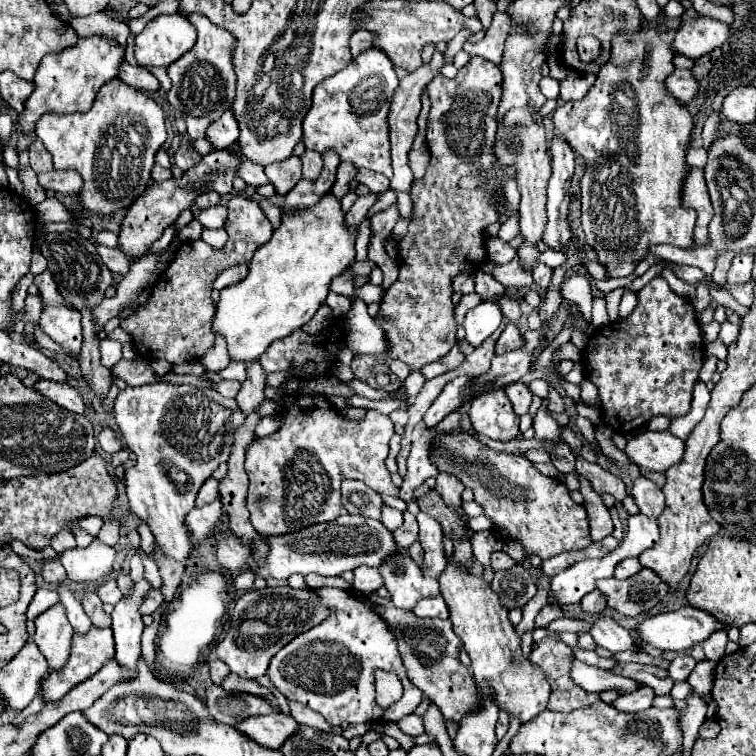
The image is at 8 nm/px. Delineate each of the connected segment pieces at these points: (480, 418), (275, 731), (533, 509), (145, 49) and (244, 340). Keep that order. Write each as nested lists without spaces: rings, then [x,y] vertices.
[[[504,390],[482,394],[470,402],[468,410],[472,428],[492,440],[510,442],[518,436],[518,416]]]
[[[266,714],[266,716],[252,716],[242,722],[236,722],[234,728],[264,748],[276,750],[284,744],[284,738],[296,732],[298,722],[286,714]]]
[[[462,432],[458,436],[442,436],[442,438],[438,438],[432,460],[434,460],[438,470],[456,474],[464,482],[466,488],[472,488],[474,500],[484,508],[484,514],[492,520],[492,528],[500,534],[502,540],[520,542],[524,546],[526,556],[536,554],[542,560],[548,560],[548,558],[552,558],[556,554],[560,554],[560,552],[582,550],[582,548],[586,548],[590,544],[590,528],[588,528],[586,508],[582,504],[576,504],[570,498],[568,488],[560,480],[554,480],[554,478],[548,478],[548,476],[540,474],[528,458],[490,450],[488,446],[480,444],[470,434]]]
[[[160,14],[134,38],[134,58],[140,66],[170,66],[196,42],[196,28],[180,14]]]
[[[326,194],[312,208],[282,214],[280,228],[274,230],[272,238],[264,246],[260,246],[248,262],[248,276],[236,286],[226,286],[224,290],[220,290],[220,300],[212,318],[212,332],[224,336],[230,362],[254,362],[266,352],[266,348],[274,340],[286,338],[294,330],[302,328],[326,300],[332,278],[344,272],[354,262],[354,240],[356,232],[346,230],[344,212],[340,208],[340,202],[336,202],[332,194]]]

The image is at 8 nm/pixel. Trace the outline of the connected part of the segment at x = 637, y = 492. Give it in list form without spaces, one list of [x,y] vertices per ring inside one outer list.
[[[640,476],[634,480],[634,488],[632,488],[632,498],[636,502],[636,506],[640,508],[640,512],[644,516],[650,518],[658,518],[664,512],[664,494],[662,490],[650,482],[648,478]]]

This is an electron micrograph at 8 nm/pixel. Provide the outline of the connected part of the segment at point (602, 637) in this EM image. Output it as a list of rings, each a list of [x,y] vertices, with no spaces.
[[[598,618],[592,626],[592,636],[596,640],[598,646],[610,650],[610,652],[624,652],[634,648],[634,640],[628,634],[626,628],[622,628],[618,622],[614,622],[612,618]]]

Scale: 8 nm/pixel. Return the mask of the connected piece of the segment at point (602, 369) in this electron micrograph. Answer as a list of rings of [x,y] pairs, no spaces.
[[[662,276],[650,280],[640,292],[640,302],[636,310],[618,322],[610,322],[602,328],[596,328],[586,348],[582,350],[582,364],[586,378],[598,388],[602,406],[602,420],[618,434],[628,436],[636,428],[646,426],[654,416],[678,418],[688,414],[692,402],[692,388],[698,382],[698,374],[704,362],[704,338],[696,318],[696,310],[688,298],[674,294],[668,282]]]

